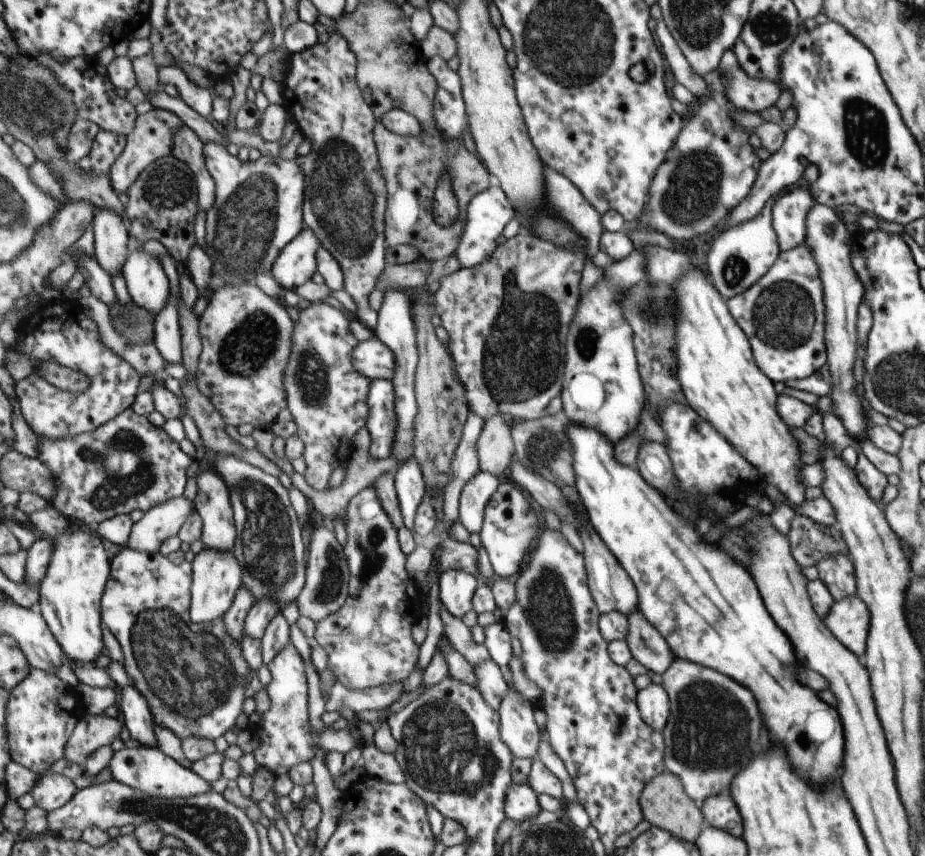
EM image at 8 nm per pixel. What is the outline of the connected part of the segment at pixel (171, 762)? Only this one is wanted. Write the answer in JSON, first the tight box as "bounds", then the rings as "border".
{"bounds":[110,745,214,800],"border":[[[141,745],[122,749],[114,756],[110,767],[116,781],[122,782],[126,786],[132,786],[136,790],[142,790],[150,796],[179,800],[180,798],[190,799],[193,796],[214,792],[210,780],[202,778],[193,769],[182,766],[178,760],[159,748]]]}

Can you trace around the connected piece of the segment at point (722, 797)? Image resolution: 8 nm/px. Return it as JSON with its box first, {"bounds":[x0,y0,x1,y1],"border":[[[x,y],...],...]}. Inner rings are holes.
{"bounds":[704,790,742,836],"border":[[[728,790],[704,801],[704,818],[708,820],[709,826],[742,836],[742,818],[736,810],[736,804],[728,796]]]}

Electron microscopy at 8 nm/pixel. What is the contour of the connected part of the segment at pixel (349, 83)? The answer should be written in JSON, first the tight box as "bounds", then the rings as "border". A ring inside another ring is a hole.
{"bounds":[284,30,387,331],"border":[[[330,30],[331,38],[327,43],[318,43],[314,48],[309,48],[301,53],[296,53],[292,55],[292,64],[290,64],[290,72],[288,73],[288,78],[284,83],[284,107],[287,112],[292,114],[295,121],[299,124],[299,128],[303,132],[304,138],[312,140],[314,143],[313,151],[306,156],[298,156],[296,159],[300,162],[300,166],[304,168],[304,174],[308,180],[308,196],[306,204],[304,204],[304,212],[307,223],[307,228],[316,232],[316,236],[320,238],[322,242],[322,247],[326,247],[336,258],[338,262],[342,264],[344,272],[346,272],[346,290],[348,294],[356,300],[356,316],[362,324],[365,324],[372,331],[378,324],[378,314],[369,303],[369,295],[376,290],[376,285],[379,284],[380,274],[384,272],[387,268],[386,262],[386,238],[385,238],[385,212],[387,203],[387,190],[385,185],[384,176],[382,170],[380,170],[380,162],[378,158],[378,152],[375,144],[374,130],[375,125],[378,124],[378,119],[375,117],[374,111],[366,104],[366,100],[362,98],[362,92],[358,86],[356,80],[357,74],[357,58],[354,52],[350,50],[348,46],[348,39],[344,38],[342,34],[338,34]]]}

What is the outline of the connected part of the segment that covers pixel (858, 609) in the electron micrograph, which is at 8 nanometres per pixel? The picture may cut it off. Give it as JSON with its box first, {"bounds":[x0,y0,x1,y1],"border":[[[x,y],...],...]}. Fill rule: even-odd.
{"bounds":[823,596,871,656],"border":[[[848,596],[835,600],[828,616],[823,618],[828,630],[848,646],[856,656],[864,654],[866,636],[871,632],[871,611],[866,608],[860,596]]]}

